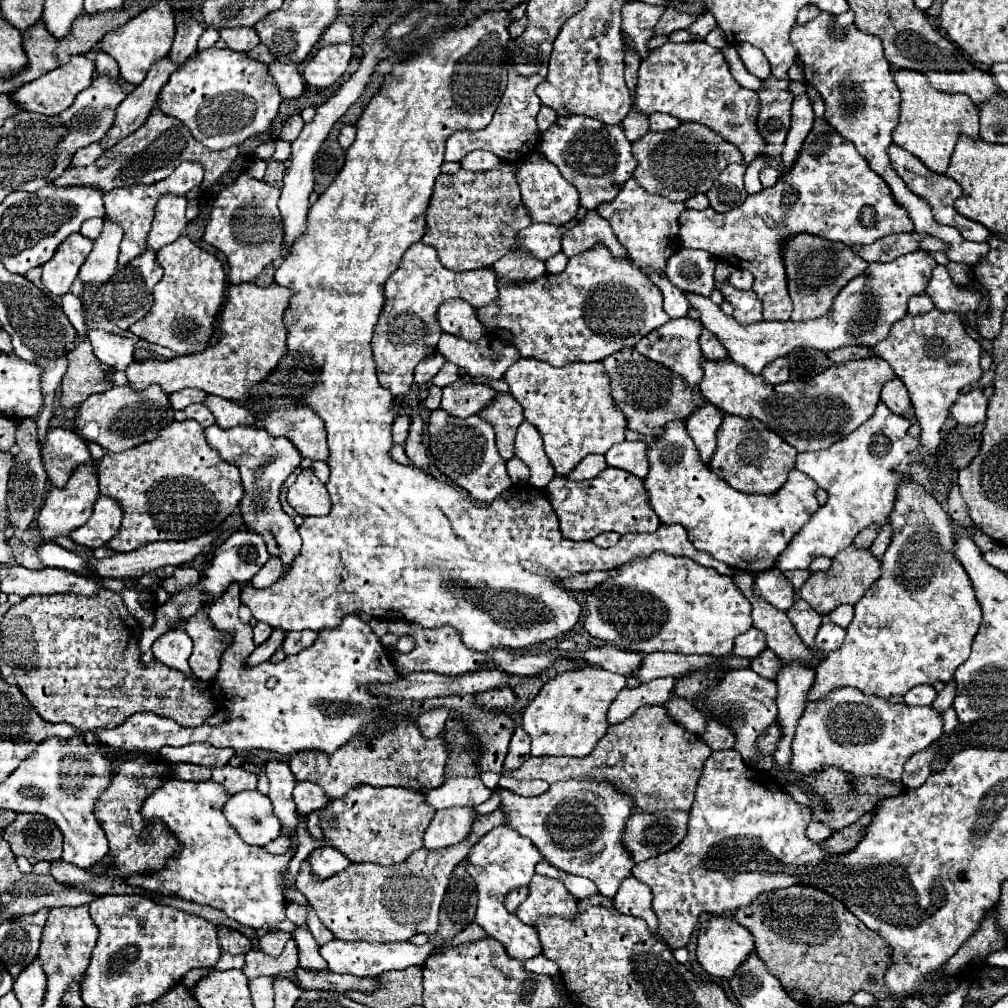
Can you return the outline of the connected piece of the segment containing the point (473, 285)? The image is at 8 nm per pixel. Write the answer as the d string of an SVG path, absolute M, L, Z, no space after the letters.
M417 242L413 244L399 264L399 268L385 282L385 306L379 316L379 324L373 336L373 358L377 366L377 378L393 398L401 398L413 386L415 366L431 352L435 352L441 338L437 324L437 308L447 298L463 298L473 308L485 306L495 300L495 272L479 268L473 272L451 272L439 258L437 250Z

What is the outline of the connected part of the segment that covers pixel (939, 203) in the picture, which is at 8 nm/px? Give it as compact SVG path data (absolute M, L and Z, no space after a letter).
M891 144L891 146L887 148L887 154L889 154L889 158L891 158L893 170L903 178L903 182L907 184L907 188L909 188L913 194L917 194L919 198L923 198L923 200L931 206L933 218L935 218L939 224L947 224L947 226L957 228L957 230L961 232L961 236L963 236L965 240L971 240L971 242L985 242L985 240L989 238L987 228L983 228L983 226L981 226L979 222L975 222L975 220L969 220L969 218L961 216L961 214L955 210L953 202L955 202L955 200L961 196L961 192L963 192L961 186L959 186L955 180L951 180L951 178L943 176L943 174L935 174L935 172L927 170L913 154L909 154L907 150L899 148L897 144Z

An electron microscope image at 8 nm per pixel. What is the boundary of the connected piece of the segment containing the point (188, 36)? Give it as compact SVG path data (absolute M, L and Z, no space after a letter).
M183 8L183 10L175 12L175 26L177 26L177 34L175 34L169 58L173 62L183 64L187 58L195 56L195 52L197 52L197 40L203 34L203 28L193 18L191 8Z

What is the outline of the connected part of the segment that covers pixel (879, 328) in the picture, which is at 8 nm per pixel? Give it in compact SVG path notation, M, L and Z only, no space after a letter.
M923 250L895 258L893 262L869 264L867 274L853 278L835 298L831 310L815 320L807 322L757 322L743 326L735 322L733 316L725 316L717 304L699 294L687 294L691 306L701 314L701 322L711 330L719 342L727 348L733 362L739 362L753 374L761 374L763 366L773 362L779 356L787 356L795 348L815 348L829 352L843 346L875 346L887 338L891 326L907 314L907 300L913 294L925 292L925 286L931 278L931 270L937 262Z

